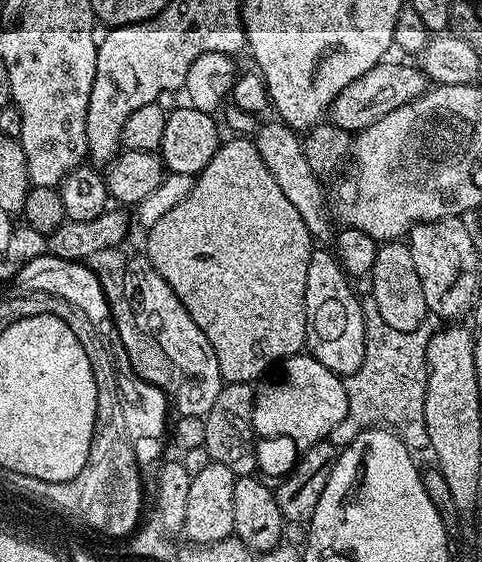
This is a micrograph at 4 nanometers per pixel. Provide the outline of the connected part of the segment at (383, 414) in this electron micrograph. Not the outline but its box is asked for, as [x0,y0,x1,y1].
[330,296,441,452]

